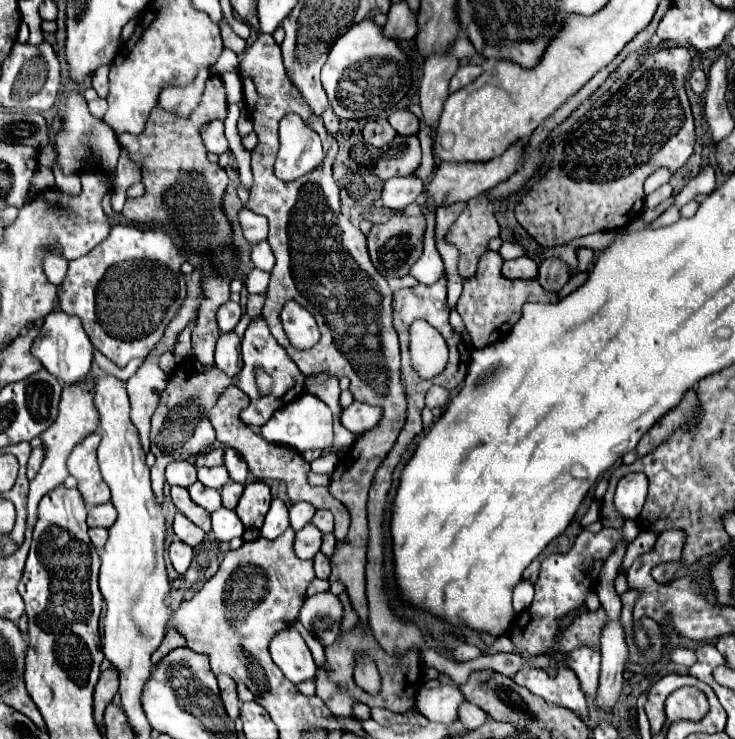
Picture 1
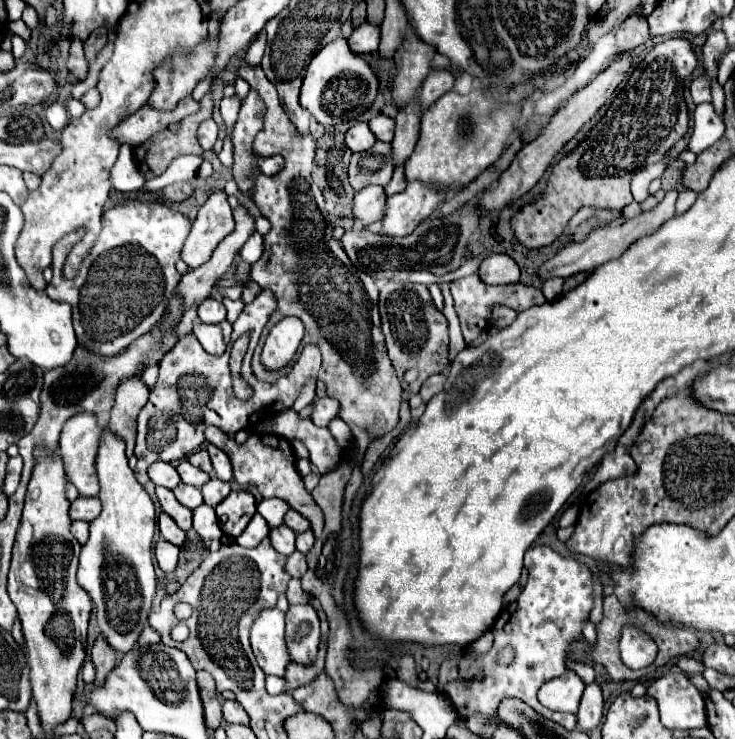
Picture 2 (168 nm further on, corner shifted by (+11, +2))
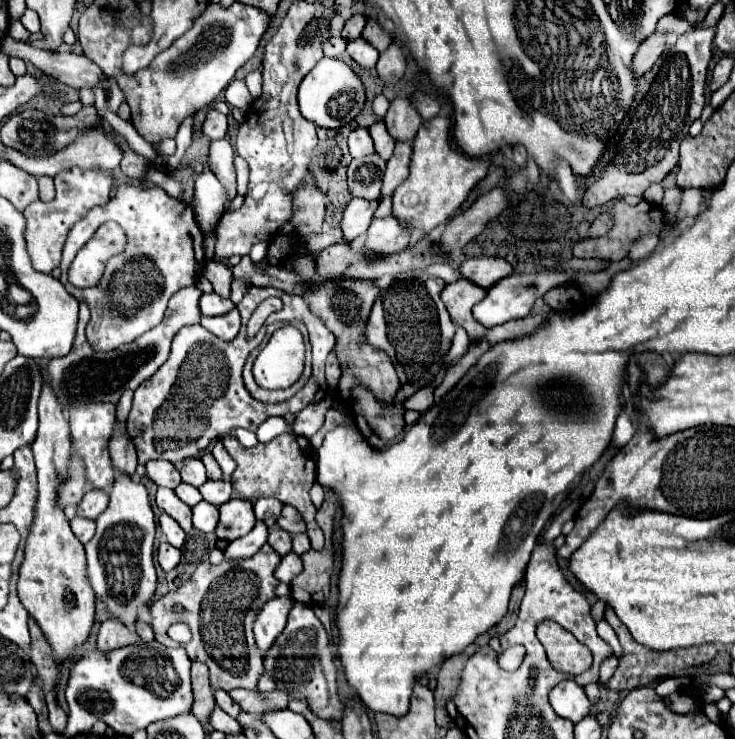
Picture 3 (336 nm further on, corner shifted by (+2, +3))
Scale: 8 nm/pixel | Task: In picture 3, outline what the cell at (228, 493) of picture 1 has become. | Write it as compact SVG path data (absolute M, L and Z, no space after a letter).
M206 481L198 491L204 501L220 507L222 503L226 503L230 499L232 485L230 485L230 481Z

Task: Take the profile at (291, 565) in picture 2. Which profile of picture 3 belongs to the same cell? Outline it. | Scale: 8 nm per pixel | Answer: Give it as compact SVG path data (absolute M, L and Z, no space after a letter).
M288 553L282 557L278 569L274 571L274 577L282 583L290 583L298 573L302 571L302 561L300 561L300 555L296 553Z

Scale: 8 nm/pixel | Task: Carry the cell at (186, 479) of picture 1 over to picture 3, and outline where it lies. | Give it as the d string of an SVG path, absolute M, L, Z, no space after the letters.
M148 461L146 463L146 475L158 485L158 487L168 487L176 489L176 485L182 483L180 473L170 461Z

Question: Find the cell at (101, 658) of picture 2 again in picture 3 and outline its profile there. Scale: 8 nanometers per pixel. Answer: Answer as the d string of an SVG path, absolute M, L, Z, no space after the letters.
M106 619L100 625L100 633L98 633L98 649L100 651L126 647L126 645L138 643L138 641L140 641L140 637L136 635L136 631L130 631L128 627L120 625L118 619Z

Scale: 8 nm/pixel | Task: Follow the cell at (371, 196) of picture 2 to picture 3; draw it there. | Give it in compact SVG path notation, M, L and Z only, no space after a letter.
M352 199L344 213L342 213L342 221L340 221L340 229L342 229L342 241L352 241L354 237L366 233L366 229L370 227L372 215L378 207L378 201L362 201L362 199Z

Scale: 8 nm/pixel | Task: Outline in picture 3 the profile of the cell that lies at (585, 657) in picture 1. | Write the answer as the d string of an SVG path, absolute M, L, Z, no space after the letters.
M576 681L558 683L550 693L550 705L560 717L572 723L582 721L592 711L592 703L588 701L584 689Z

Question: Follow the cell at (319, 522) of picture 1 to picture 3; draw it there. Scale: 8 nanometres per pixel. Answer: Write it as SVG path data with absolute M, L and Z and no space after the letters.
M284 505L282 507L282 515L278 517L276 525L284 531L288 531L290 535L292 533L304 533L306 531L306 525L302 521L302 515L298 513L298 509L294 509L292 505Z

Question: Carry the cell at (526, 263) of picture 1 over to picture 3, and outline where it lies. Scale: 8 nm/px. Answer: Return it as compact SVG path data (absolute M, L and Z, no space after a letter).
M476 257L476 259L466 259L460 267L460 277L474 281L476 285L488 289L494 285L498 279L506 277L512 273L512 267L504 259L496 257Z

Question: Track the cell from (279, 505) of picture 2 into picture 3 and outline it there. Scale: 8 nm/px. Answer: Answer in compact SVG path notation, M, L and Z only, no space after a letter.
M256 499L254 501L254 515L258 521L264 521L270 529L274 527L274 521L278 519L278 513L282 511L282 503L274 499Z

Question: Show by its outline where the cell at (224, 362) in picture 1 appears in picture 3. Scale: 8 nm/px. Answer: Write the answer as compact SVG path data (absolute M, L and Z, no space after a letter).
M232 309L218 317L202 317L200 325L224 341L232 341L232 337L236 337L240 329L240 313L238 309Z

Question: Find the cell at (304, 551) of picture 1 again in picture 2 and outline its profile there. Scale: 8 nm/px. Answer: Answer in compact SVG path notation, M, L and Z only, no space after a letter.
M285 524L277 526L277 528L273 528L273 530L269 532L269 536L271 536L271 544L273 544L273 548L275 548L277 552L281 552L281 554L289 556L289 554L293 554L293 552L297 550L297 548L295 548L297 532L291 530L289 526L285 526Z

